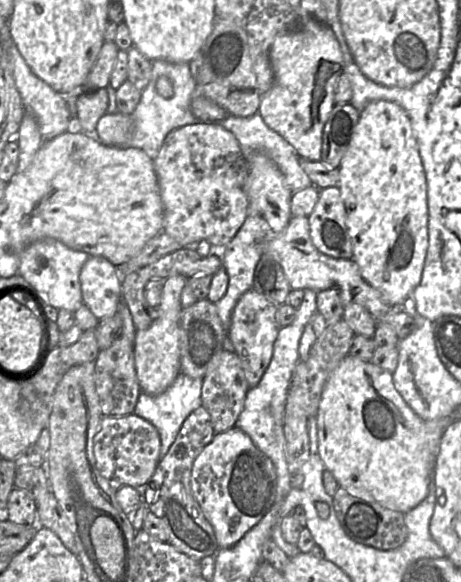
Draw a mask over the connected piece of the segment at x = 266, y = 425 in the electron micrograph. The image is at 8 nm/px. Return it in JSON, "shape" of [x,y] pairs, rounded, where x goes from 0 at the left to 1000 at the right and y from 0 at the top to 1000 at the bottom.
{"shape":[[[657,497],[657,502],[659,510],[651,526],[642,531],[638,552],[620,562],[605,564],[592,595],[588,620],[564,656],[551,667],[540,668],[531,684],[527,704],[510,732],[536,746],[549,763],[590,790],[601,814],[601,861],[614,857],[631,840],[620,794],[620,758],[616,749],[623,674],[636,636],[649,620],[651,581],[662,560],[675,553],[679,541],[688,534],[688,502],[675,497]]]}

